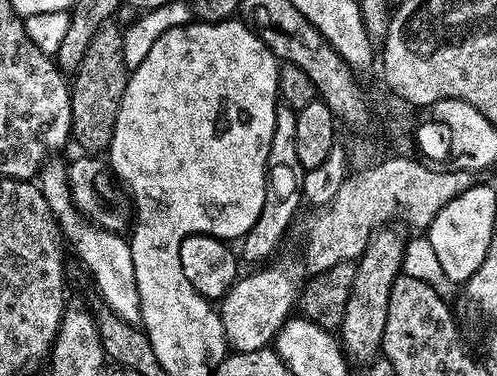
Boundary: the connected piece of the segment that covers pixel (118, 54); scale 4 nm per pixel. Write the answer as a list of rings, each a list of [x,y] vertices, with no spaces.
[[[110,21],[97,33],[85,53],[81,67],[75,71],[72,82],[73,141],[91,155],[110,150],[113,131],[117,127],[121,100],[128,90],[131,70],[125,63],[124,30]]]

